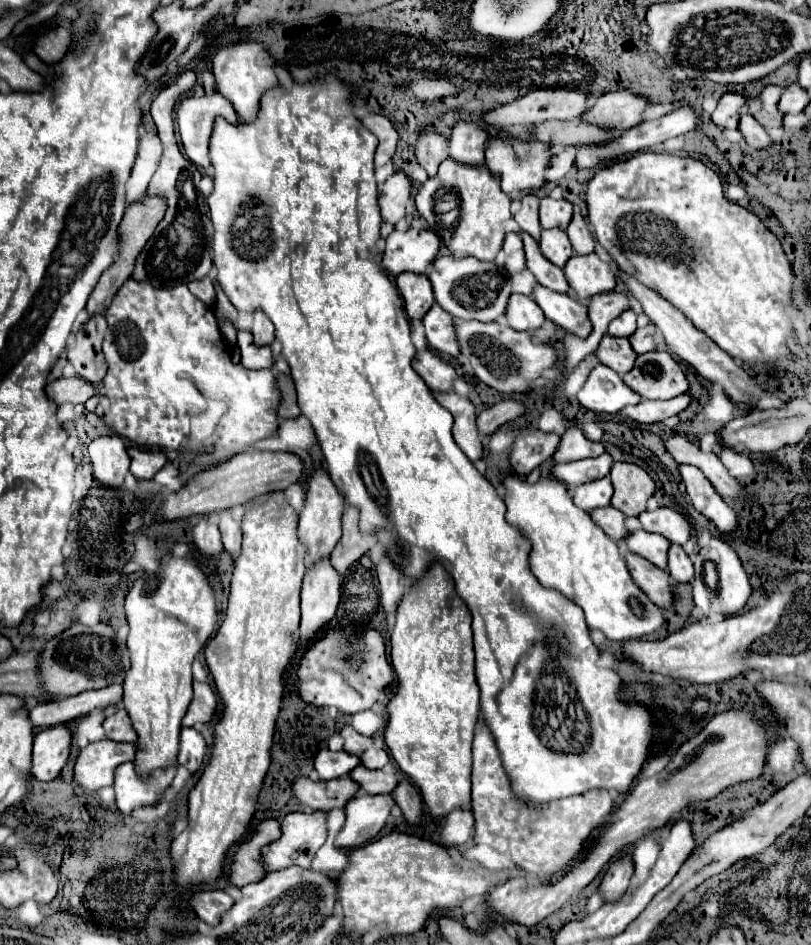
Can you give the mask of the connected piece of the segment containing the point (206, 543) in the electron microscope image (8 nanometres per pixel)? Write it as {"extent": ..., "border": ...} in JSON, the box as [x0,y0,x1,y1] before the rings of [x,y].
{"extent":[193,517,223,557],"border":[[[203,517],[203,519],[193,527],[193,541],[195,541],[195,547],[197,547],[205,557],[217,555],[217,553],[223,549],[219,529],[217,529],[217,525],[215,525],[213,521],[209,521],[207,517]]]}

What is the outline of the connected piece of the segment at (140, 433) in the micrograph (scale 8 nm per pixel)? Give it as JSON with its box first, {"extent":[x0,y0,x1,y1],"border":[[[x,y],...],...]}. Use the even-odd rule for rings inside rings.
{"extent":[103,279,279,483],"border":[[[127,279],[121,289],[115,293],[115,299],[111,301],[111,305],[107,307],[105,311],[105,319],[107,319],[107,331],[105,331],[105,339],[103,339],[103,353],[105,353],[105,359],[109,363],[109,369],[107,369],[107,381],[103,379],[103,387],[105,387],[105,395],[109,397],[111,401],[111,409],[109,409],[109,415],[105,415],[105,423],[113,429],[113,433],[119,433],[121,437],[129,439],[133,445],[139,445],[139,447],[149,447],[149,449],[161,449],[161,451],[177,451],[181,455],[185,455],[187,451],[187,443],[185,439],[191,437],[191,421],[193,421],[193,415],[201,415],[201,413],[209,413],[213,409],[209,409],[209,403],[217,403],[219,407],[219,423],[215,427],[215,433],[207,439],[201,441],[201,447],[199,451],[195,453],[195,465],[191,469],[191,465],[179,465],[181,459],[175,461],[175,465],[181,469],[181,479],[183,483],[187,483],[195,473],[203,471],[203,469],[209,469],[211,465],[215,465],[215,461],[223,461],[227,457],[233,455],[233,451],[243,451],[247,445],[259,441],[259,439],[265,439],[269,435],[273,435],[277,431],[277,415],[275,415],[275,409],[279,405],[279,391],[275,387],[275,375],[271,369],[245,369],[243,365],[235,365],[231,361],[231,355],[229,355],[229,349],[227,345],[223,343],[223,337],[221,337],[221,331],[219,331],[219,325],[217,325],[217,319],[213,315],[213,307],[211,305],[205,305],[201,299],[197,299],[189,289],[187,285],[175,285],[175,287],[169,287],[169,289],[155,289],[149,281],[135,281],[135,279]]]}

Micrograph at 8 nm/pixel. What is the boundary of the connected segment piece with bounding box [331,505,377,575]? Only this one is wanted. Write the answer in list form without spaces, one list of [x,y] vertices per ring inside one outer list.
[[[349,505],[343,513],[343,537],[331,553],[331,563],[341,575],[345,575],[345,571],[349,571],[355,561],[375,547],[375,543],[375,535],[365,535],[359,531],[359,509]]]

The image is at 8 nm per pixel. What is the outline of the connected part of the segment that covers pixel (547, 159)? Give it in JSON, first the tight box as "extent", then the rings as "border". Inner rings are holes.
{"extent":[485,135,551,193],"border":[[[503,135],[503,137],[491,137],[489,145],[485,149],[485,161],[487,167],[493,173],[501,175],[501,189],[505,193],[513,193],[513,191],[537,191],[545,185],[545,169],[551,163],[551,145],[539,141],[535,135],[525,135],[525,137],[515,137],[515,149],[511,145],[511,137]]]}

